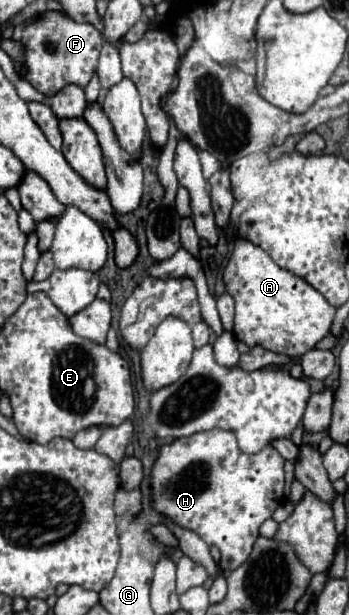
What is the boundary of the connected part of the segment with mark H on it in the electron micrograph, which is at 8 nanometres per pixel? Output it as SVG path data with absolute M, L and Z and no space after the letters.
M219 427L179 437L159 449L153 465L153 507L163 517L195 531L207 545L215 545L221 551L219 567L233 571L253 551L261 523L285 499L283 463L285 459L273 447L265 447L255 455L243 453L235 435Z

